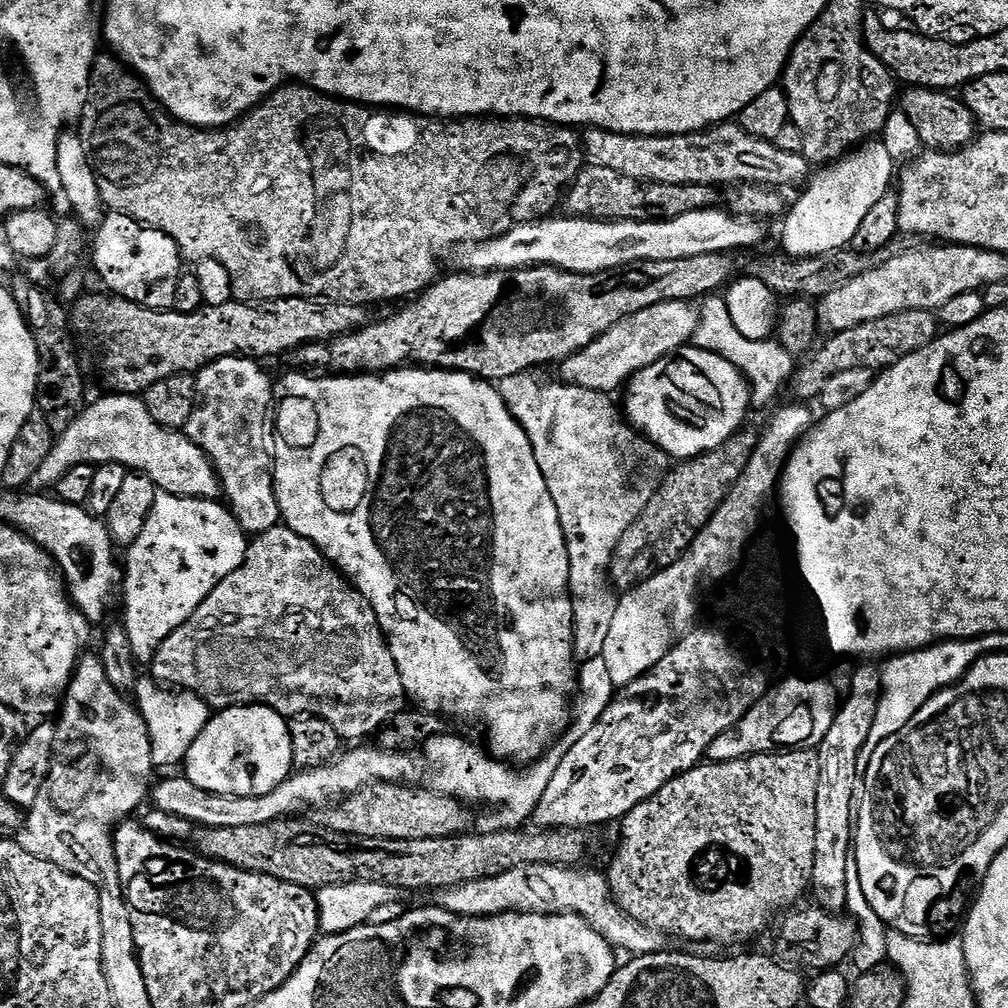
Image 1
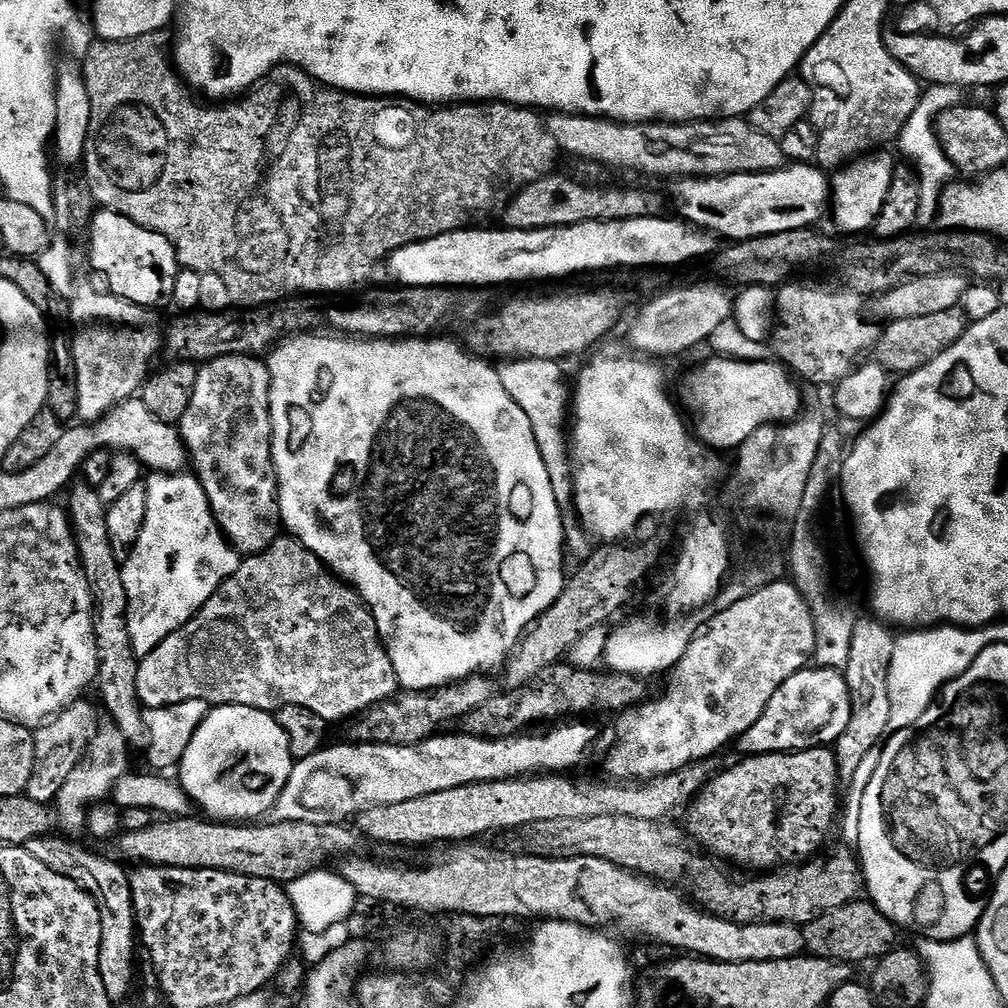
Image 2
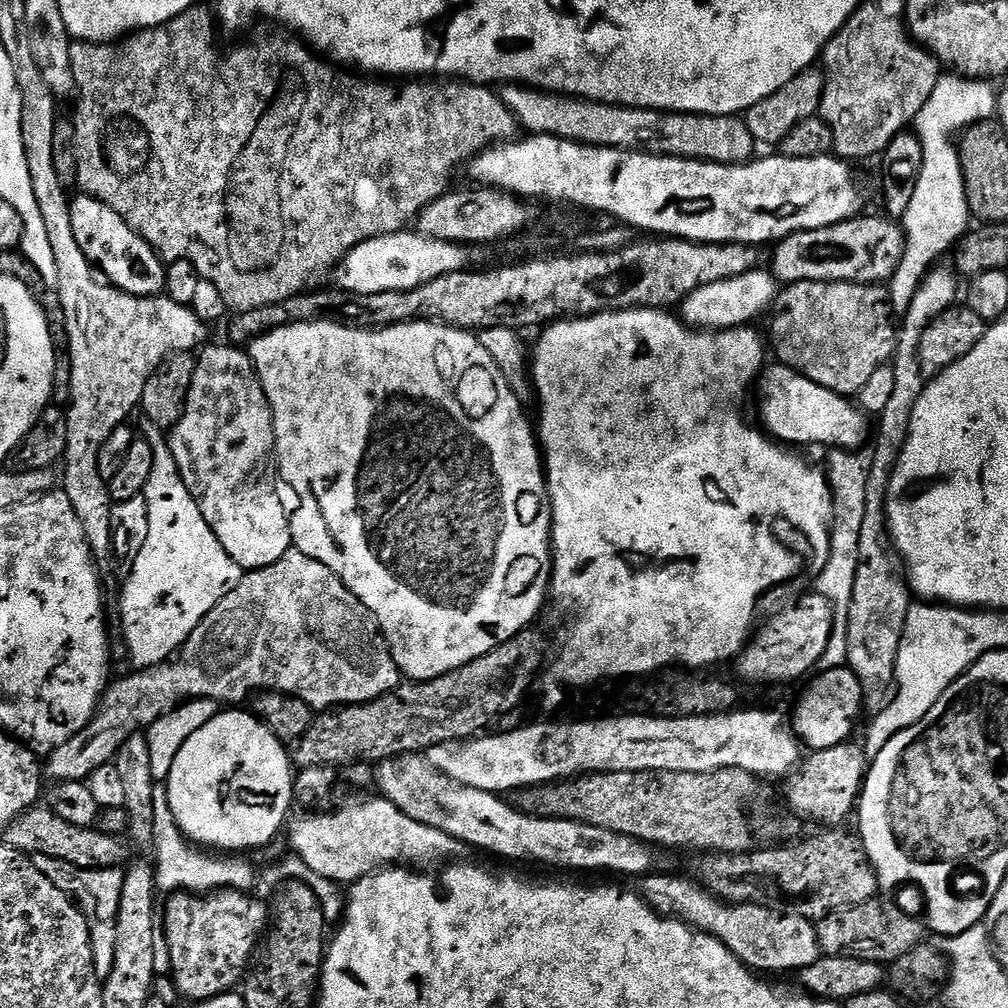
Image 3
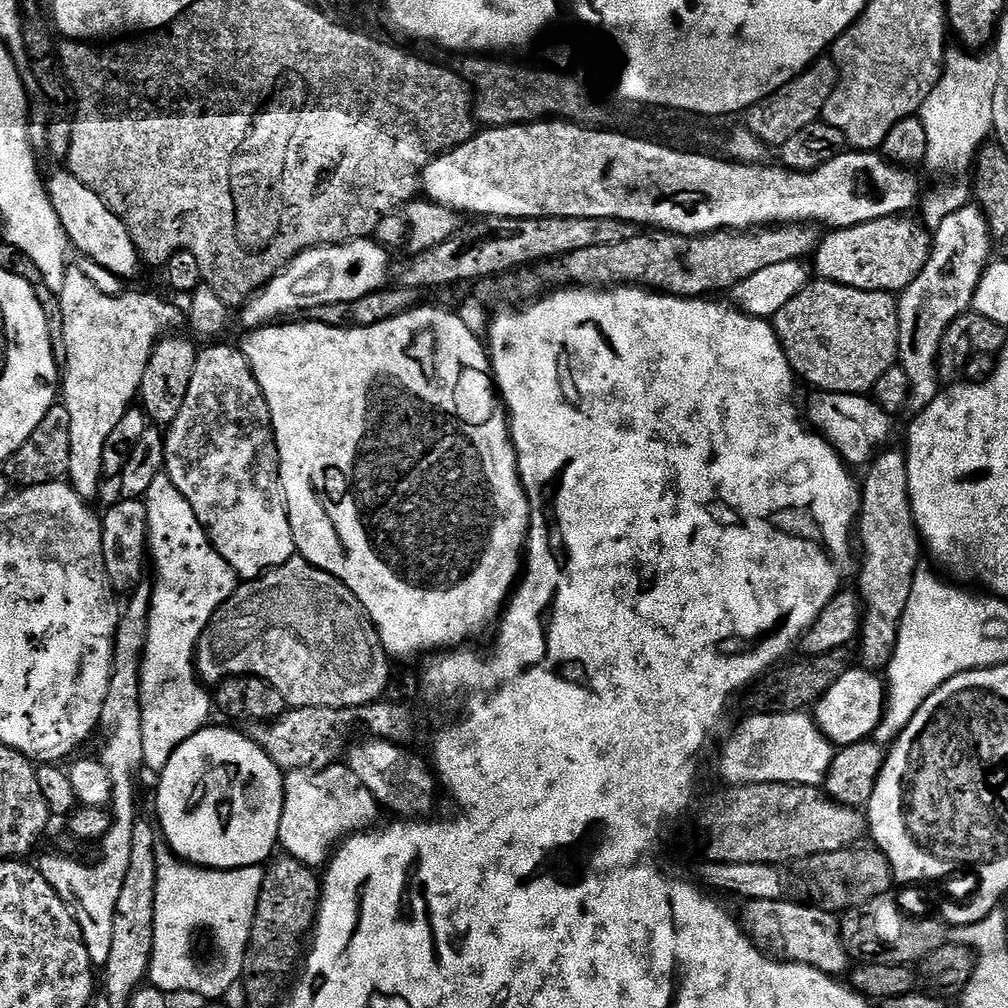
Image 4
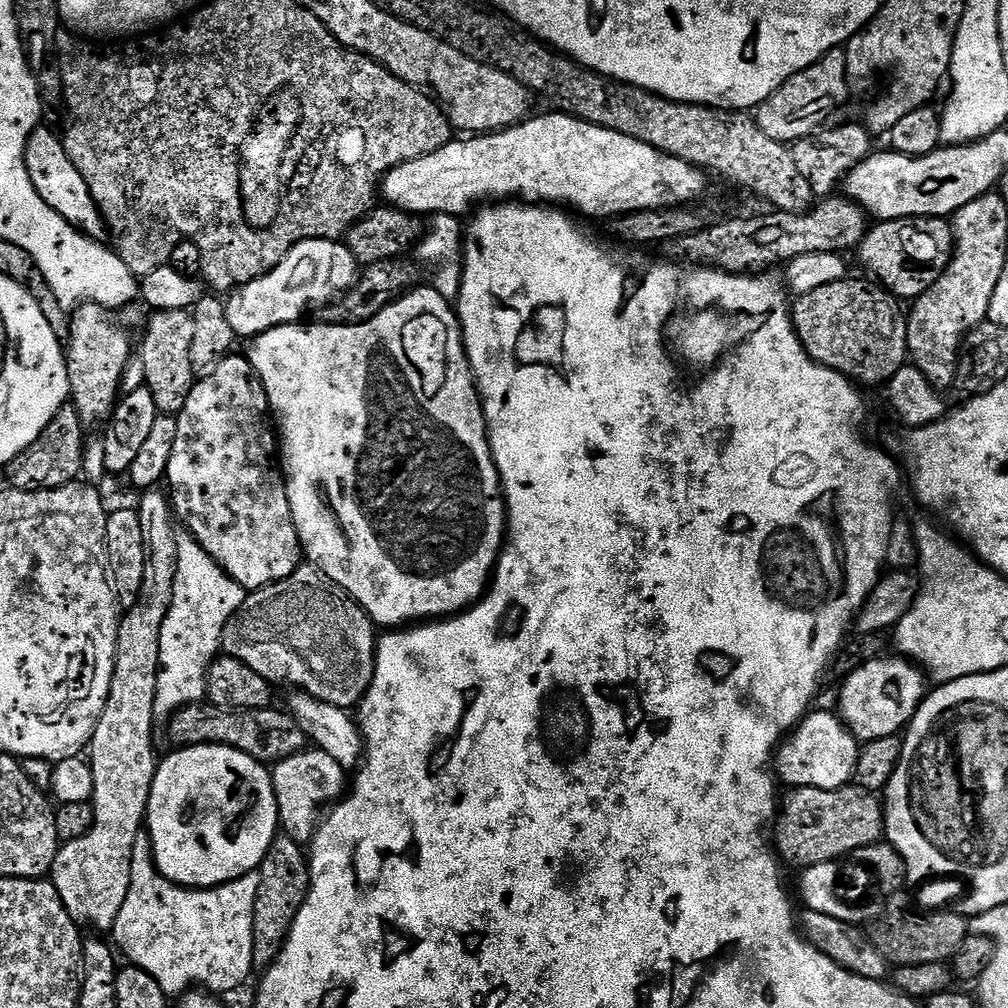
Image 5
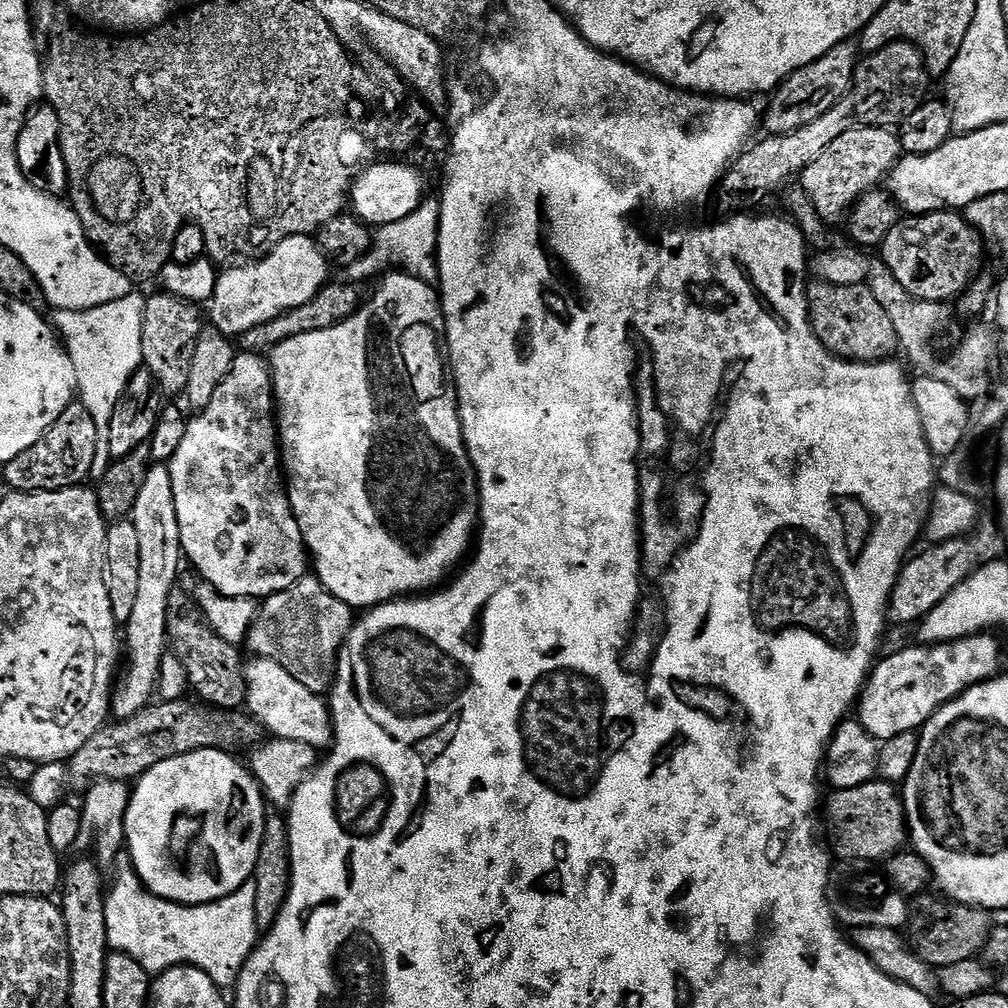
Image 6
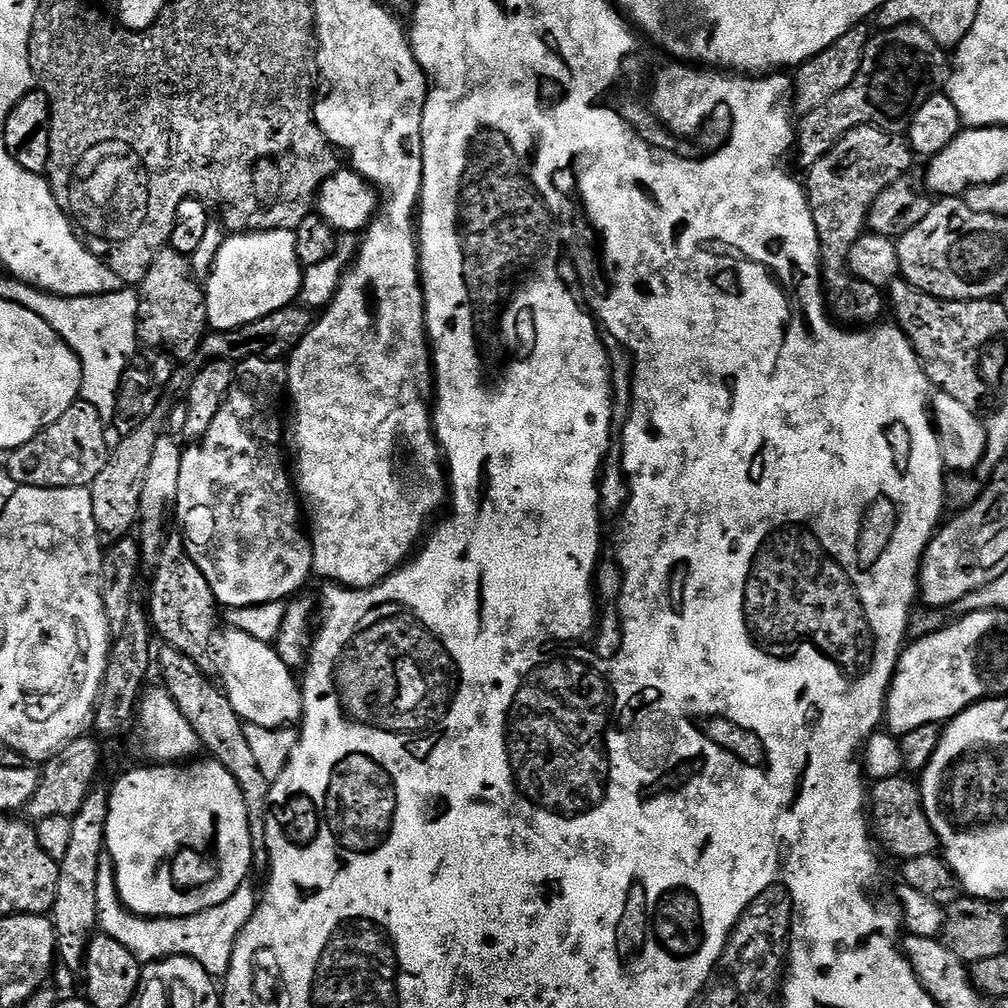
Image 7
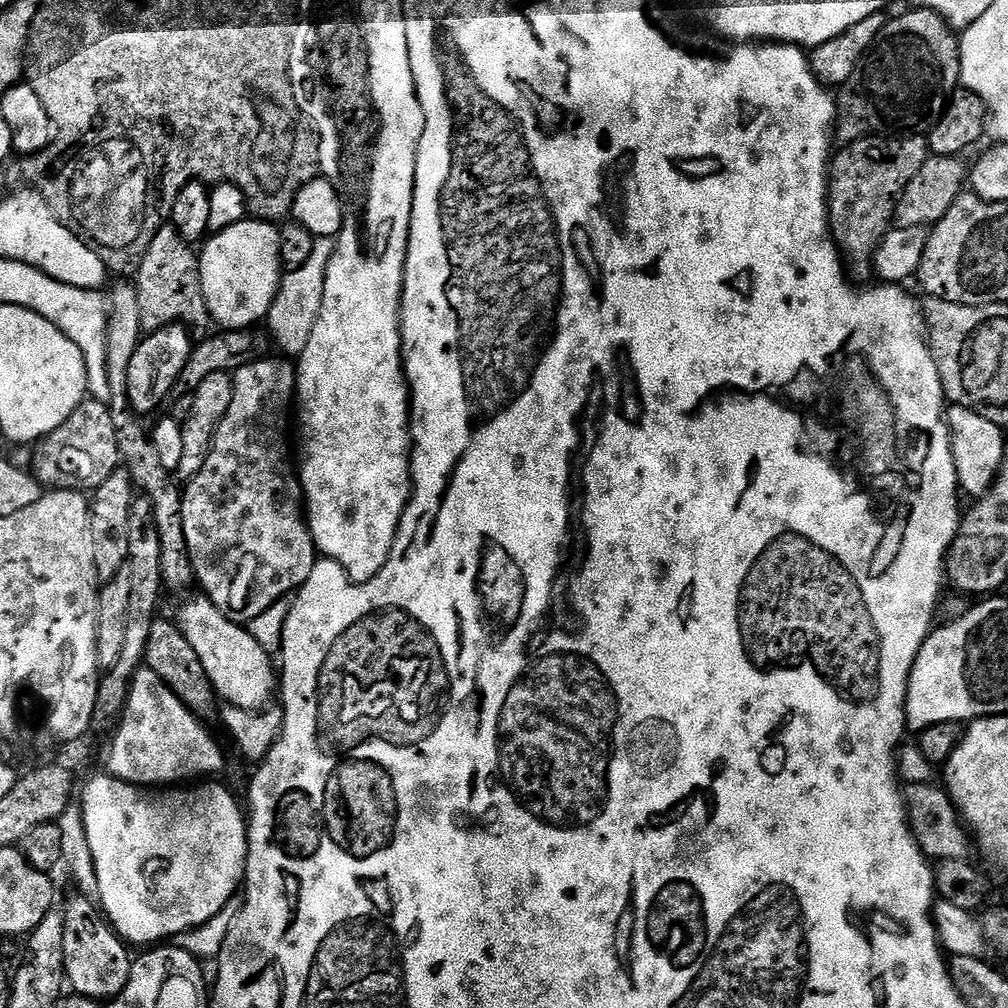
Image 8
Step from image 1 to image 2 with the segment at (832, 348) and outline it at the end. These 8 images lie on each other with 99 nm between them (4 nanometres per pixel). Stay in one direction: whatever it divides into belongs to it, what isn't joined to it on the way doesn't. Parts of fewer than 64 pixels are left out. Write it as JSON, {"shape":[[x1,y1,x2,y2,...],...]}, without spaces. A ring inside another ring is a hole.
{"shape":[[957,306,941,310,938,314,926,314,914,318,902,318,885,323,885,328,877,335,874,345,875,363,881,364,890,374,907,374,926,366,938,354,950,350,962,334,966,334,970,321,963,308]]}

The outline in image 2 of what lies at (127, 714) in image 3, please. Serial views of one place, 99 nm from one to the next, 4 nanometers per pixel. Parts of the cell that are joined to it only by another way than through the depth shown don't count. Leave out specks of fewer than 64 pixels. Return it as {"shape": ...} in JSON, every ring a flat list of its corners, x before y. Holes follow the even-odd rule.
{"shape":[[288,534,281,535,266,550,245,555,235,574,188,624,143,656,136,679,136,694,148,710,191,700,201,700,210,706,250,706,270,713,286,706,302,706,329,722,351,721,368,708,389,700,397,691,394,666,380,641,368,605,355,588,345,584],[88,698,76,700,65,712,60,712,51,720,39,725,34,732,36,765,30,774,27,796,39,804,51,805,58,790,62,788,62,782,70,776,70,770,74,770,74,766,78,766,78,762,88,753,97,731,96,708]]}

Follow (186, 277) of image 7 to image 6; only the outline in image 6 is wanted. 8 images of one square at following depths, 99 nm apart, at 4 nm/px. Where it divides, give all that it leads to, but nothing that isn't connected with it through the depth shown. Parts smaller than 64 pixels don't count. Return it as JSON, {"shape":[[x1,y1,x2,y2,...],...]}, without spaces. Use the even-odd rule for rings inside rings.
{"shape":[[160,290,157,291,157,296,148,296,144,301,144,321,142,322,142,354,144,355,143,367,147,371,152,373,152,379,156,381,159,391,161,393,167,394,169,392,172,398,176,398,176,395,187,393,188,383,190,382,190,366,194,362,194,346,198,346,198,338,200,337,202,331,202,323,200,324,200,312,201,309,197,305,186,302,182,298,177,296,169,296,167,292]]}

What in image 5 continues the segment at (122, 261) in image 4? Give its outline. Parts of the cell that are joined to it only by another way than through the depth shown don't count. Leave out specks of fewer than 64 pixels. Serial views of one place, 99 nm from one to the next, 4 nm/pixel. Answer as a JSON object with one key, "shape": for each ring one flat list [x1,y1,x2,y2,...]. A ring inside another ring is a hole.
{"shape":[[47,126,35,128,28,139,24,161,26,170,30,174,30,182,34,182,34,190,38,190,42,202,46,202,50,210,57,212,66,223,74,226,84,235,91,236,93,240,105,239,104,215,94,202,86,186,86,180,82,178,82,174,78,174,78,166,70,162,64,149,63,139,57,133,55,136]]}

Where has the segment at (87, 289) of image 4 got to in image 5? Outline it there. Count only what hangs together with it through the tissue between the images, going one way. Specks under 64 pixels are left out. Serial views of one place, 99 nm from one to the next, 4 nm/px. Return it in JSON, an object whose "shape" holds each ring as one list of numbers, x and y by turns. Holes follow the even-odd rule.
{"shape":[[82,304,70,316,71,337,66,344,68,377,72,387,70,400,88,426,92,426,95,420,103,421,116,407,124,367,134,356,134,340,132,344,127,330,112,316,115,315,109,309,97,304]]}

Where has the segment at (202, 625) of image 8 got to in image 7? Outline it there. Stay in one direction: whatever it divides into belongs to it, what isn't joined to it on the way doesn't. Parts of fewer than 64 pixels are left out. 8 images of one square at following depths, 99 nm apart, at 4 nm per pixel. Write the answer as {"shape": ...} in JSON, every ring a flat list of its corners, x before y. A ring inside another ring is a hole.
{"shape":[[229,627,227,631,221,631,218,636,218,680,230,706,234,706,245,724,257,724,267,728,299,725,304,715,304,694,297,673,288,668,286,662,282,662,272,644,250,638,250,634,239,632,237,628]]}

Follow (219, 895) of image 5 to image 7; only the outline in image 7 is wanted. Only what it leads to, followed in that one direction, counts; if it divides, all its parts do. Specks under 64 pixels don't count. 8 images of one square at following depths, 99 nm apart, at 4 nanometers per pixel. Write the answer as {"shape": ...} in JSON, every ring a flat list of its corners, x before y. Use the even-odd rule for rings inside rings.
{"shape":[[105,850,98,858,98,926,105,935,128,948,143,966,174,956,184,956,197,961,212,977,222,978,228,973,238,934,256,913,258,890,251,884,251,881,245,881,226,901,196,915,155,918,138,916,121,902,117,892,116,867]]}

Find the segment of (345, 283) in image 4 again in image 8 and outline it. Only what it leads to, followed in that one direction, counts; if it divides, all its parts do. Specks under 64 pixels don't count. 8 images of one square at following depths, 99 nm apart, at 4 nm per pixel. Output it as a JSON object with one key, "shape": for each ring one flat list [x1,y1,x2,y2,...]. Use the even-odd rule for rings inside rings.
{"shape":[[245,218,243,220,239,220,236,224,230,225,229,228,224,228,221,232,209,235,203,248,198,256,200,262,200,285,202,286,204,301,208,307,209,317,211,317,213,321,217,320,217,322,220,323,219,327,224,330,248,330,253,326,259,325,256,323,258,323,259,320,261,323,261,321,267,317,270,306,276,297,276,291,280,289,280,281,282,279,282,265,280,263,280,228,277,227,275,223,267,220,261,220,259,218]]}

